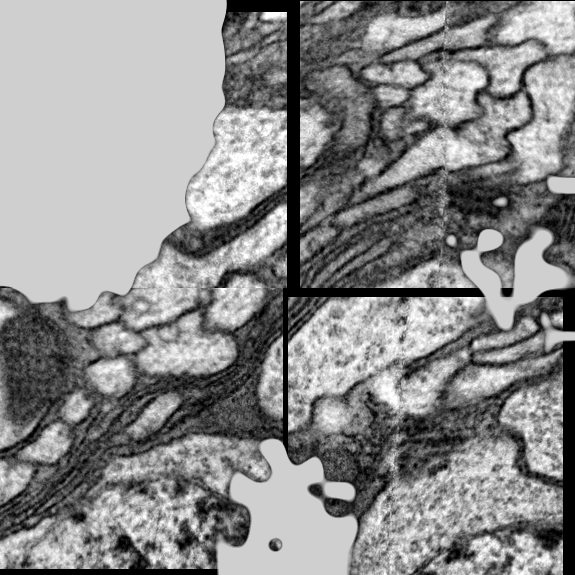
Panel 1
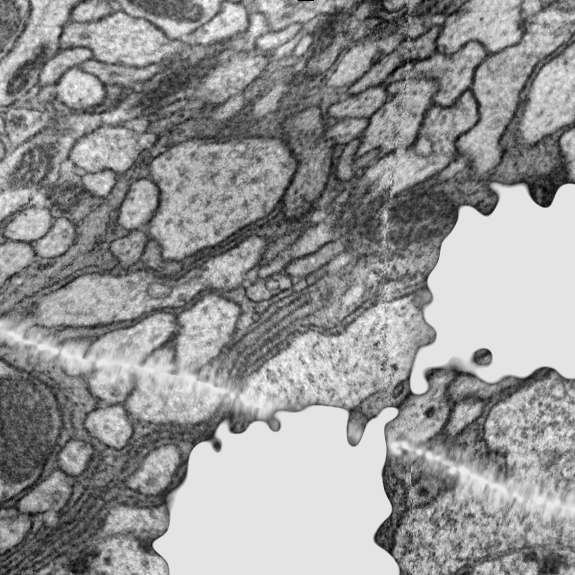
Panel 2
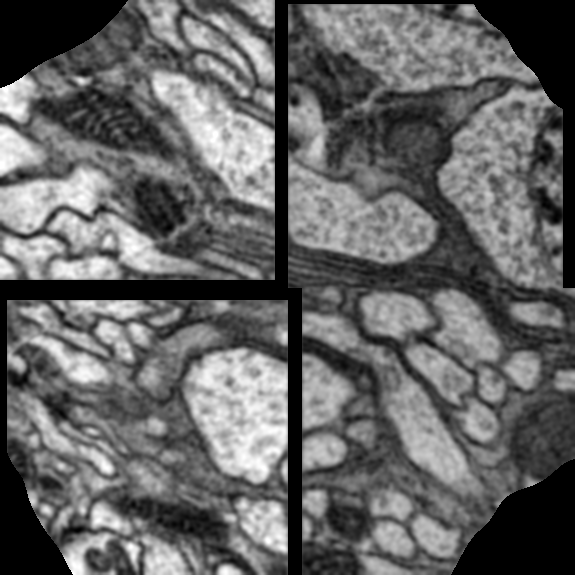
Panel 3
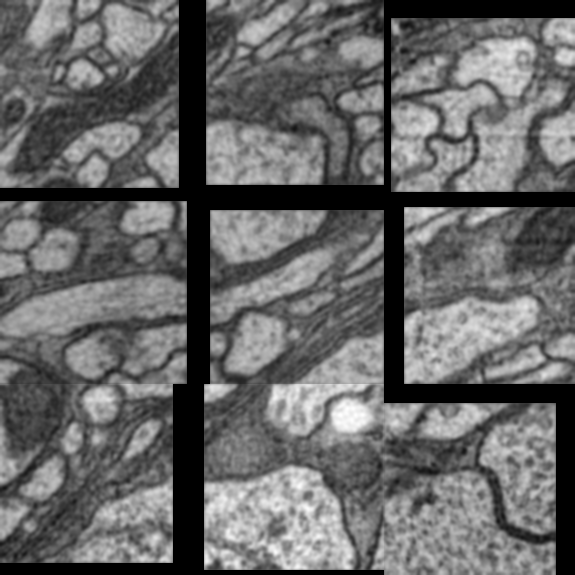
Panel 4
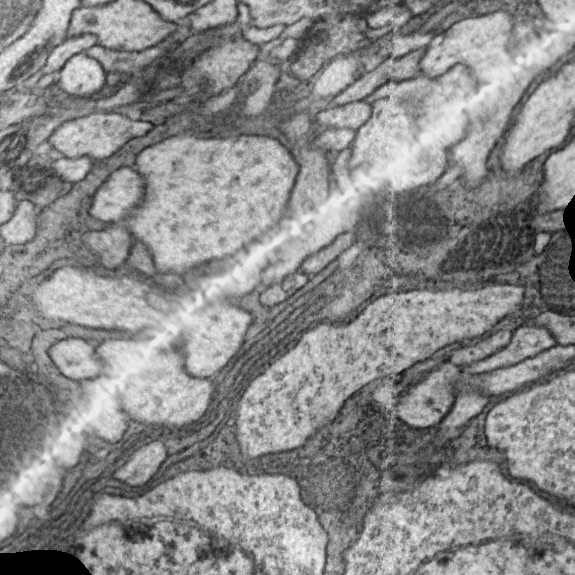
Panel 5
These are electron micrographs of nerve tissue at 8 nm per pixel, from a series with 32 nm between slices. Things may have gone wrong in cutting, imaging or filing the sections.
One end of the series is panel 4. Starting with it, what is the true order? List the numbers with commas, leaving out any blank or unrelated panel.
4, 1, 3, 2, 5

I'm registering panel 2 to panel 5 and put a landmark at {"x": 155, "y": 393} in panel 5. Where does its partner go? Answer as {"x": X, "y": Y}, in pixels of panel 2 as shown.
{"x": 159, "y": 391}

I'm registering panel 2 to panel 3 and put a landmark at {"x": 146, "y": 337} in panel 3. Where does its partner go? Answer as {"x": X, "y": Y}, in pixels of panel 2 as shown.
{"x": 345, "y": 131}

